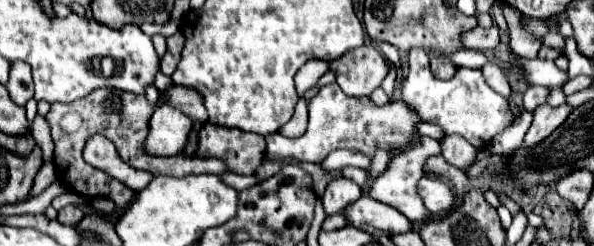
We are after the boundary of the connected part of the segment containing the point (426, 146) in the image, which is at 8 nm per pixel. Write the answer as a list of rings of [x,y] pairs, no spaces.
[[[416,137],[408,149],[398,151],[390,159],[386,173],[382,173],[376,179],[372,179],[370,189],[366,189],[365,187],[365,183],[370,181],[370,175],[367,174],[366,170],[348,166],[342,169],[342,175],[357,183],[364,195],[368,195],[368,197],[372,197],[376,201],[388,203],[390,207],[398,209],[402,215],[406,215],[412,221],[426,221],[430,217],[430,213],[426,211],[426,207],[424,207],[424,203],[422,203],[422,199],[420,199],[418,191],[416,191],[416,185],[418,185],[420,177],[424,175],[424,171],[422,171],[424,161],[428,157],[432,157],[432,155],[440,155],[440,143],[436,139],[432,139],[432,137]]]

